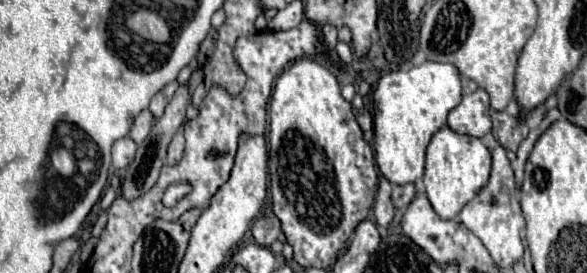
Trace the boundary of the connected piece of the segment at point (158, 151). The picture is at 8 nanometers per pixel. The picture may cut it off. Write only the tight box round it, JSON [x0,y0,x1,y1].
[120,86,190,202]

